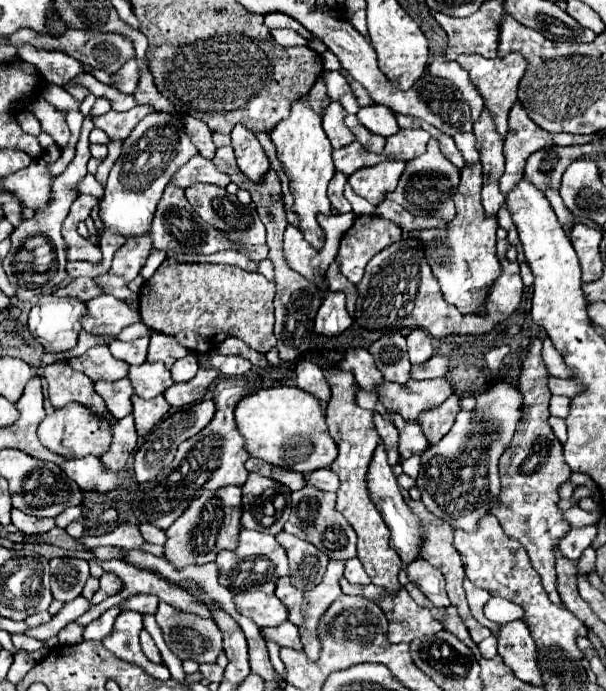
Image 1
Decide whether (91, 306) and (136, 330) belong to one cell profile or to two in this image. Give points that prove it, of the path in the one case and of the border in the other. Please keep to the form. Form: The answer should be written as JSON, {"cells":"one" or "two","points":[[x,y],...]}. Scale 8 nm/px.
{"cells":"two","points":[[115,336],[119,334],[123,330],[123,328],[130,326],[131,324],[134,324],[135,322],[139,322],[141,320]]}

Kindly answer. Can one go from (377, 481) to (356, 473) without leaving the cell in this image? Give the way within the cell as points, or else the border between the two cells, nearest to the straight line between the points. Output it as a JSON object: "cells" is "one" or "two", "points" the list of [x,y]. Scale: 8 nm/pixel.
{"cells":"two","points":[[382,443],[376,447],[372,455],[372,460],[366,473],[366,483],[369,498],[391,531],[390,547],[398,553],[400,558]]}

